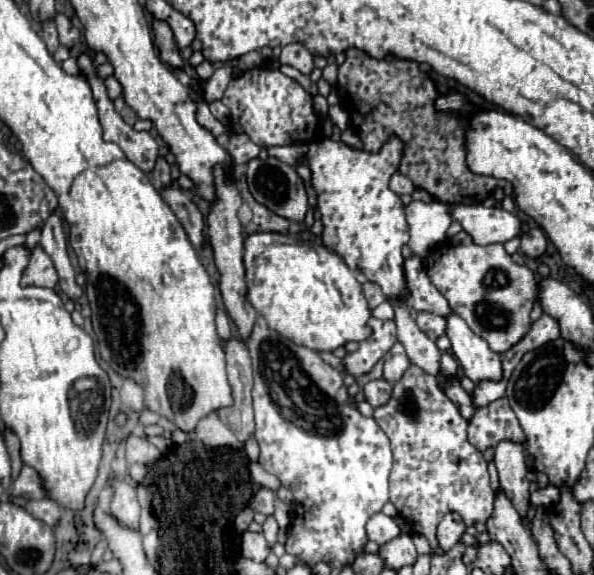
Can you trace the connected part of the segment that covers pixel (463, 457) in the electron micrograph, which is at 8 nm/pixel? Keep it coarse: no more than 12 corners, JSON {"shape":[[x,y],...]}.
{"shape":[[411,365],[373,419],[391,439],[391,503],[437,547],[447,513],[491,517],[467,421]]}

